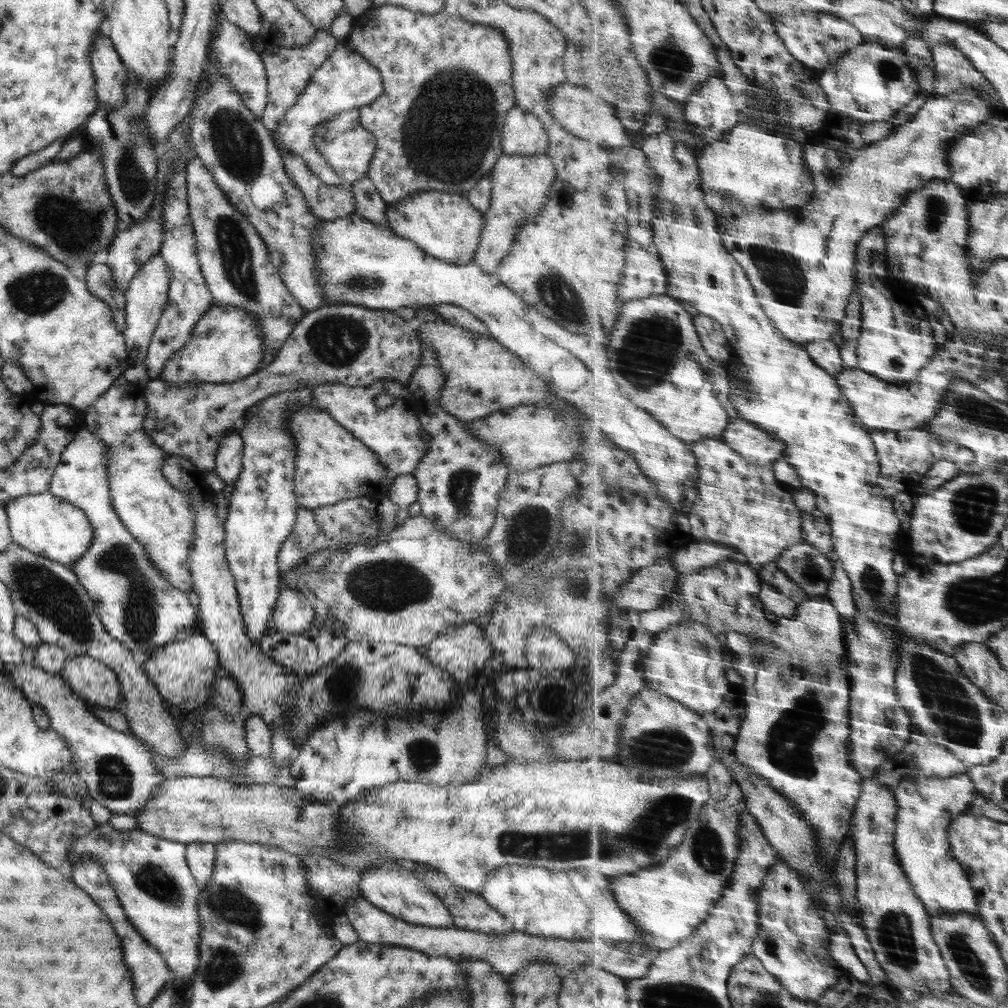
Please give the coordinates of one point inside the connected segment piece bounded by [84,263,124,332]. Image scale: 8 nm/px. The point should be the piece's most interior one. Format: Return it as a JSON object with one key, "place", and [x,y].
{"place":[99,281]}

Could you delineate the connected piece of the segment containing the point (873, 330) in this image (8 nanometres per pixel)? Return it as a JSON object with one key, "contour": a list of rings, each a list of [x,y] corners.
{"contour":[[[869,267],[860,272],[858,280],[860,281],[862,314],[862,331],[857,347],[858,368],[892,383],[906,385],[913,382],[922,370],[932,362],[939,345],[933,327],[927,320],[927,315],[921,308],[916,307],[911,299],[899,299],[893,291],[889,290],[886,279],[877,277]]]}

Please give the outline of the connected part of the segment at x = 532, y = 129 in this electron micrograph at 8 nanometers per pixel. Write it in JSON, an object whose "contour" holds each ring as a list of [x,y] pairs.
{"contour":[[[515,106],[506,112],[500,133],[505,154],[543,154],[547,148],[547,135],[539,119]]]}

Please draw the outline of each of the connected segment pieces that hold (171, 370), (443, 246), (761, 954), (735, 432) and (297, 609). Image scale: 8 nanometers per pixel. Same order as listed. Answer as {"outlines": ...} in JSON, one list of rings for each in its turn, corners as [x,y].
{"outlines":[[[[211,305],[195,323],[190,339],[163,367],[159,379],[180,387],[185,383],[228,383],[259,371],[264,351],[256,318],[246,310],[232,306]]],[[[415,191],[395,204],[387,205],[385,217],[390,230],[407,239],[425,254],[454,265],[471,262],[483,226],[482,214],[458,194],[443,191]]],[[[783,863],[774,864],[770,873],[765,877],[759,898],[759,930],[752,942],[751,954],[759,958],[767,971],[775,975],[775,978],[791,990],[795,996],[806,1001],[819,1002],[827,989],[840,982],[843,973],[849,973],[842,968],[830,953],[830,930],[825,920],[825,913],[819,912],[813,902],[812,892],[804,885],[798,872]]],[[[743,418],[730,422],[721,440],[737,450],[747,462],[761,465],[776,462],[787,448],[779,438],[767,434],[753,422],[745,422]]],[[[281,589],[273,605],[271,616],[277,630],[285,634],[301,634],[310,627],[314,610],[299,591]]]]}

